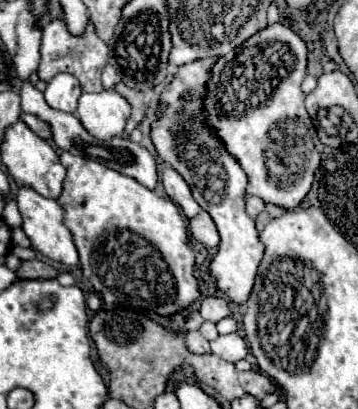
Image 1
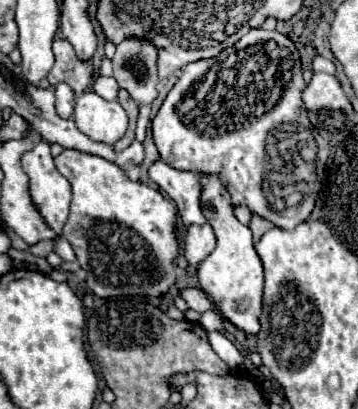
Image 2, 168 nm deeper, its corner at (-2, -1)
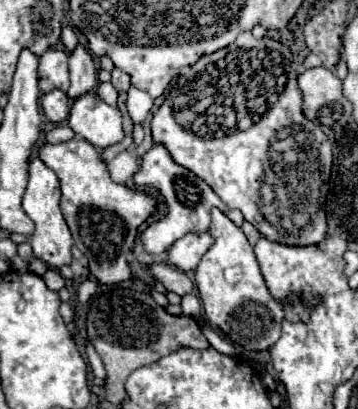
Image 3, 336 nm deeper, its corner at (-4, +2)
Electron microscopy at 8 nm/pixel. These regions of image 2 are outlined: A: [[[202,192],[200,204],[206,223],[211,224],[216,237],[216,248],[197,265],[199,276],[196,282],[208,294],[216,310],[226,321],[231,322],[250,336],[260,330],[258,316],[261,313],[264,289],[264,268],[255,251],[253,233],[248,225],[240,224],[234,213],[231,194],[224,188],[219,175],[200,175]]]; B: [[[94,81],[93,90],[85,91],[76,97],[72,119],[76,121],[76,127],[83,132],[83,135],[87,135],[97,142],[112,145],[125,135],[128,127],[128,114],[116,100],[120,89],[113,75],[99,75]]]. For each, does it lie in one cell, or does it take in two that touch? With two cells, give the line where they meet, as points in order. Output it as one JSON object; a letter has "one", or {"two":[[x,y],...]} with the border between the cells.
{"A":"one","B":{"two":[[92,90],[106,99],[115,100]]}}

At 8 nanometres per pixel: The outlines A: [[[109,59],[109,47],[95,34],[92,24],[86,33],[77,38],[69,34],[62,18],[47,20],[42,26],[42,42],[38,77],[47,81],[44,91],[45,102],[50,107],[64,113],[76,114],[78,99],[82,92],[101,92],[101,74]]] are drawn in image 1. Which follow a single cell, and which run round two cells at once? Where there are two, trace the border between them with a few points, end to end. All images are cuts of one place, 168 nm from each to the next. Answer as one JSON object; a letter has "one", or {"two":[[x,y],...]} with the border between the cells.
{"A":{"two":[[47,82],[55,74],[61,72],[69,73],[77,80],[82,91]]}}

